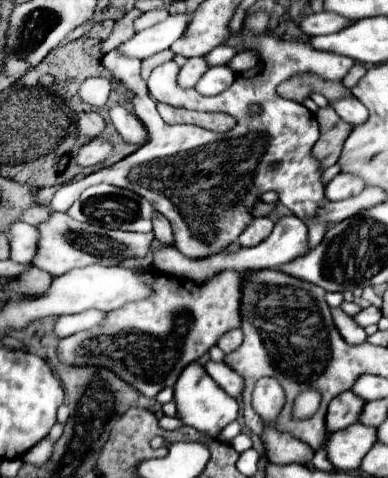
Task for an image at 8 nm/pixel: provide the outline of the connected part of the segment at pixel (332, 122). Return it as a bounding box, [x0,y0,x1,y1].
[312,103,354,169]

